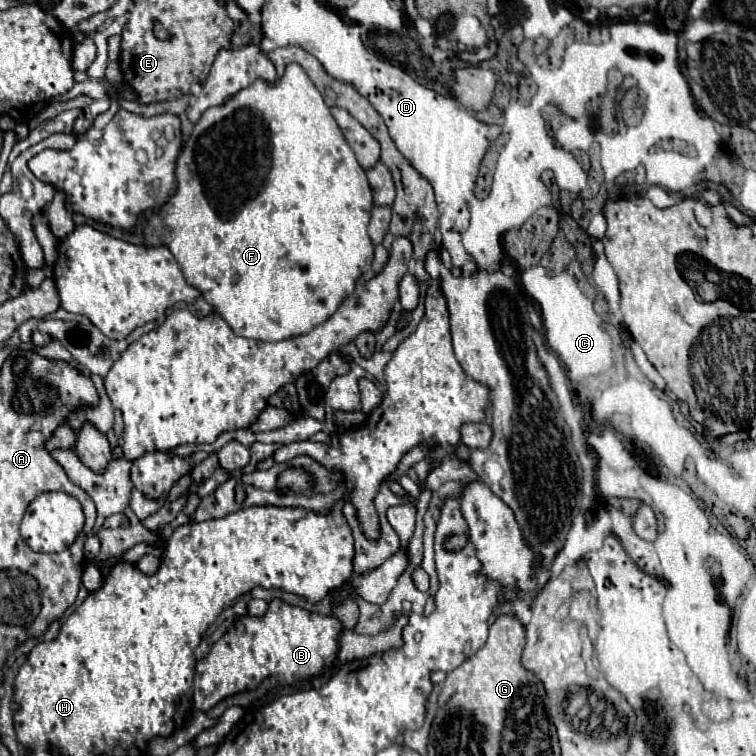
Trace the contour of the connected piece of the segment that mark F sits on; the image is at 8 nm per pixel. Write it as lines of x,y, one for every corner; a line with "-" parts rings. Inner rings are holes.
290,63
284,75
278,77
274,83
256,79
252,85
228,97
222,105
210,107
194,125
194,131
188,137
188,145
184,143
184,149
178,157
176,179
178,179
176,193
160,209
160,213
148,217
148,223
144,227
144,245
146,247
160,247
160,243
166,245
176,257
180,269
184,271
188,285
200,291
200,295
224,317
224,321
232,327
236,335
258,341
282,341
296,335
304,335
312,331
316,325
324,323
328,317
332,317
340,307
340,303
354,293
356,279
362,273
366,273
366,267
368,269
372,267
374,245
368,237
368,223
374,201
372,201
372,189
366,179
366,171
360,167
350,145
344,141
344,135
340,133
340,127
336,125
320,91
298,63

